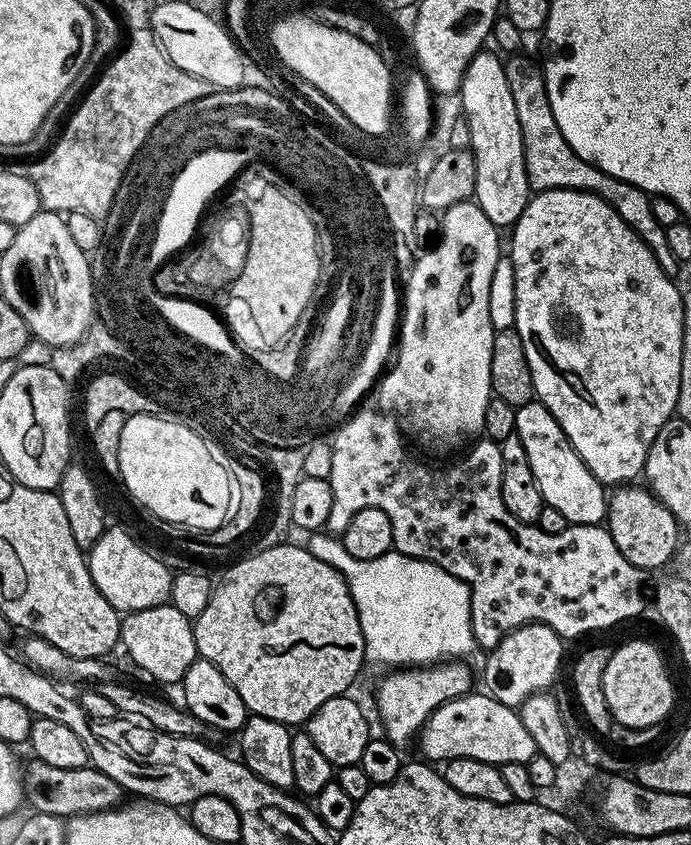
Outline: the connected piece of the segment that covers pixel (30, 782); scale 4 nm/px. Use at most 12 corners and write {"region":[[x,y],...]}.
{"region":[[35,758],[26,788],[36,812],[105,812],[125,799],[97,768],[58,770]]}

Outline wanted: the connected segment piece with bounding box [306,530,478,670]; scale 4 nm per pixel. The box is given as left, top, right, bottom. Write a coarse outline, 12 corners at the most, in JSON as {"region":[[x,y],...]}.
{"region":[[307,537],[344,576],[369,665],[472,662],[468,584],[390,551],[359,560]]}

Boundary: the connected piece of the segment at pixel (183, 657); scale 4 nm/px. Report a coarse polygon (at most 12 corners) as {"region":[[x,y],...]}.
{"region":[[127,613],[120,644],[146,675],[179,685],[198,658],[186,614]]}

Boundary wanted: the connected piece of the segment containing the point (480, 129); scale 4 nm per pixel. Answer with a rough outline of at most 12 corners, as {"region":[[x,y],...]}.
{"region":[[481,50],[458,93],[497,229],[526,210],[522,126],[504,60]]}

